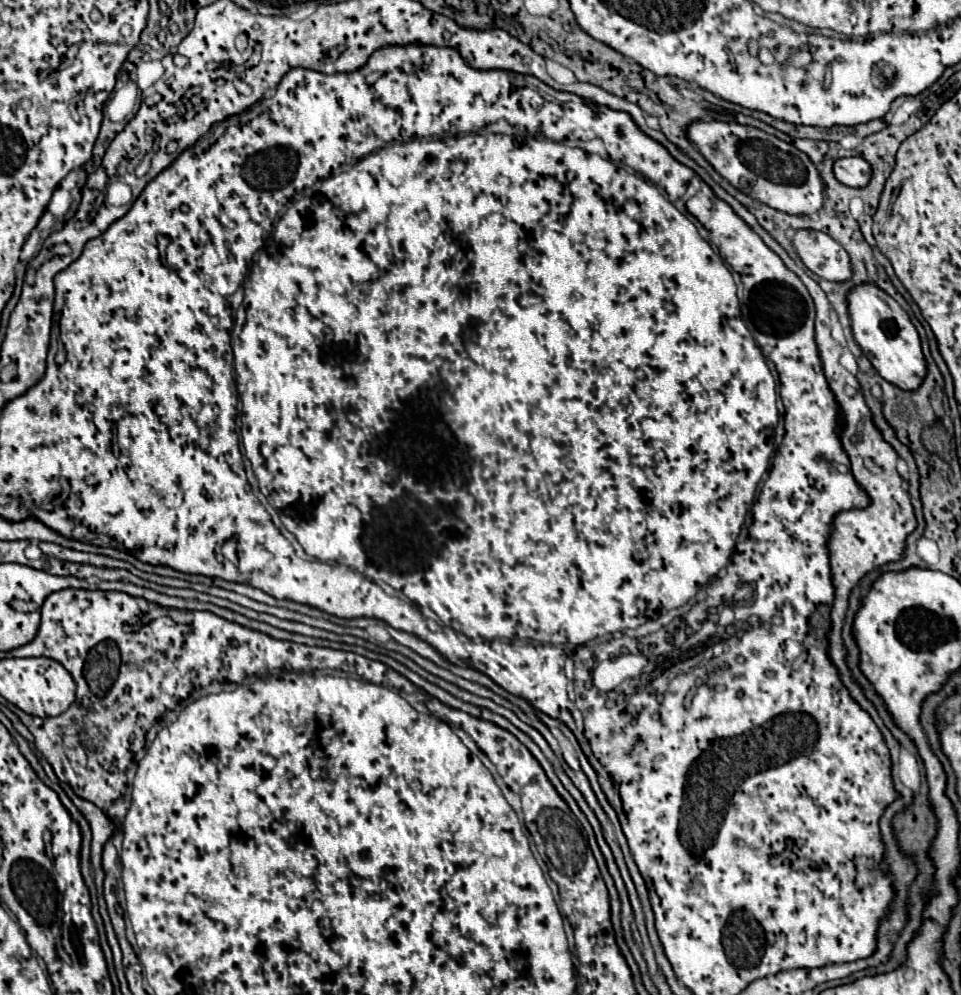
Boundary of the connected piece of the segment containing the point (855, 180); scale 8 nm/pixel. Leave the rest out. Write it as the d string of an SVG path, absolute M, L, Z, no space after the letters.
M842 157L834 163L834 175L842 185L864 187L870 181L870 165L862 157Z

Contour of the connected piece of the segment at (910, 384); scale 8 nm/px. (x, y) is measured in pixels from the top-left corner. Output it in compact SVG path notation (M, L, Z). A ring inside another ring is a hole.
M860 283L846 295L848 315L852 323L854 341L860 345L872 367L890 383L900 389L916 389L926 377L926 361L922 357L920 337L912 325L908 313L880 287L872 283Z

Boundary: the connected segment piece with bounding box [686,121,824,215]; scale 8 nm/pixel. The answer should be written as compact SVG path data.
M692 121L686 137L704 159L736 189L790 215L814 215L824 203L824 181L816 165L794 145L740 123Z

